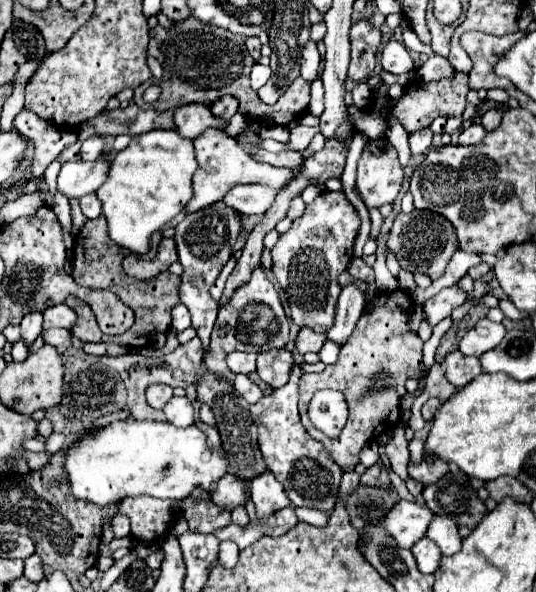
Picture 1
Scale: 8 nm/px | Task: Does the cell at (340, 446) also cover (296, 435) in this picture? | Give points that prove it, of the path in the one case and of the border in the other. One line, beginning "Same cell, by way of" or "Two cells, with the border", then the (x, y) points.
Two cells, with the border (302, 373), (298, 392), (298, 410), (301, 423), (313, 439), (320, 441), (325, 446), (333, 461), (340, 465), (344, 472)

